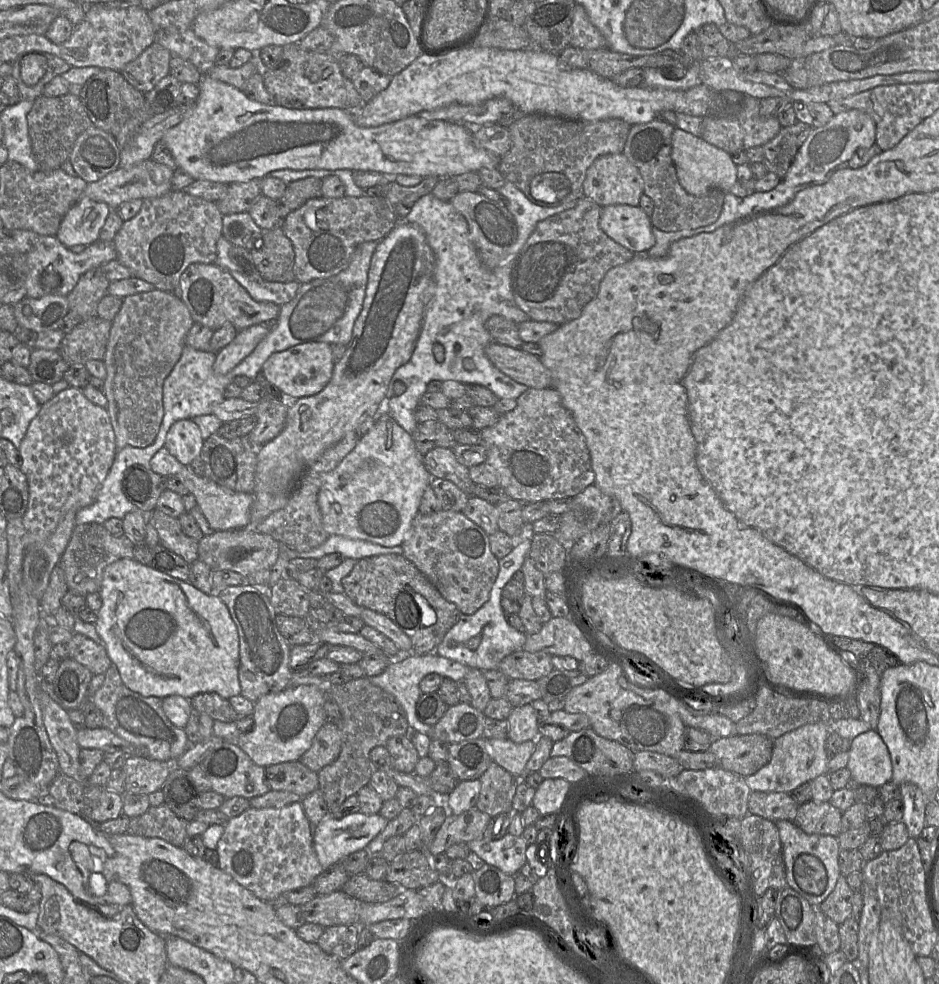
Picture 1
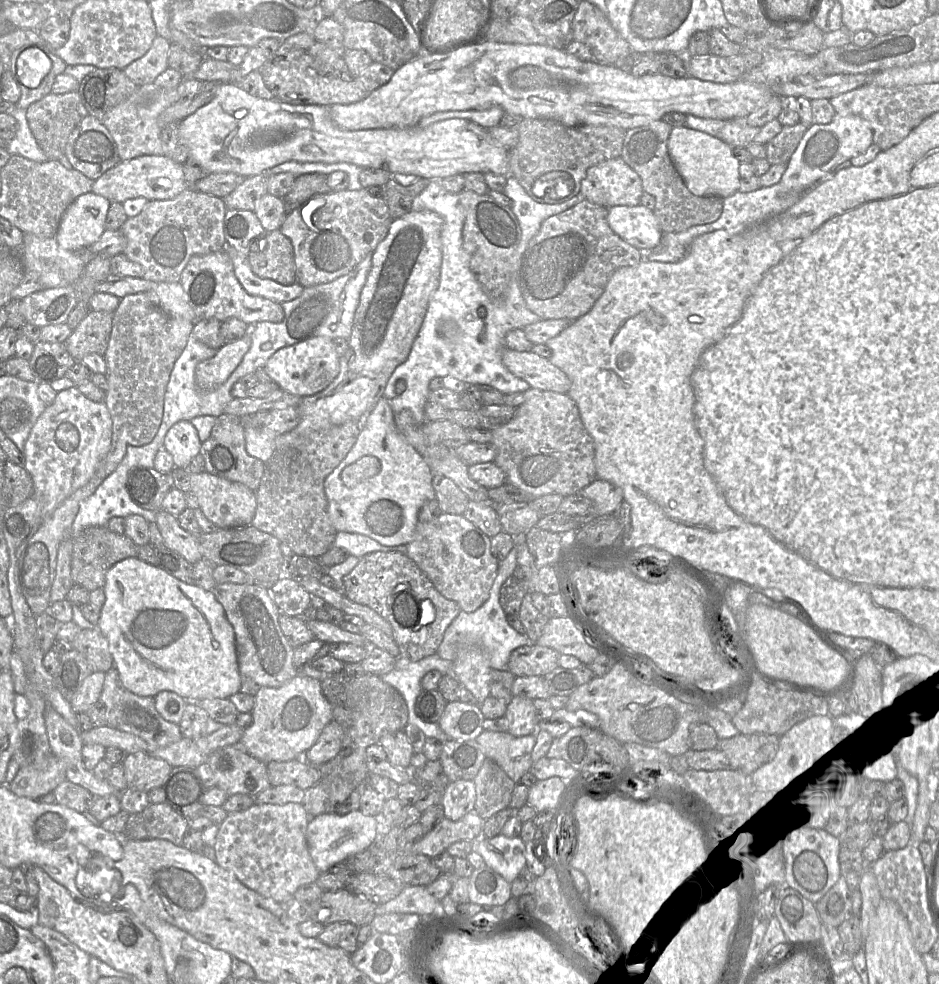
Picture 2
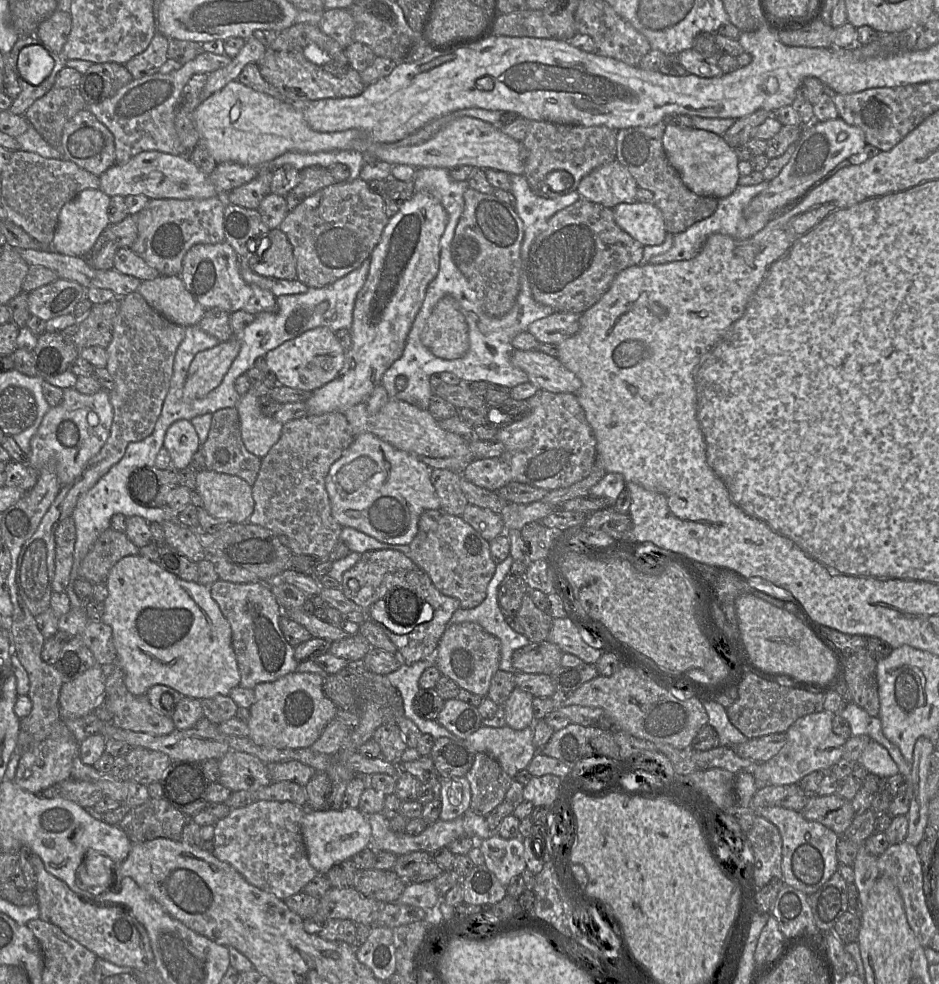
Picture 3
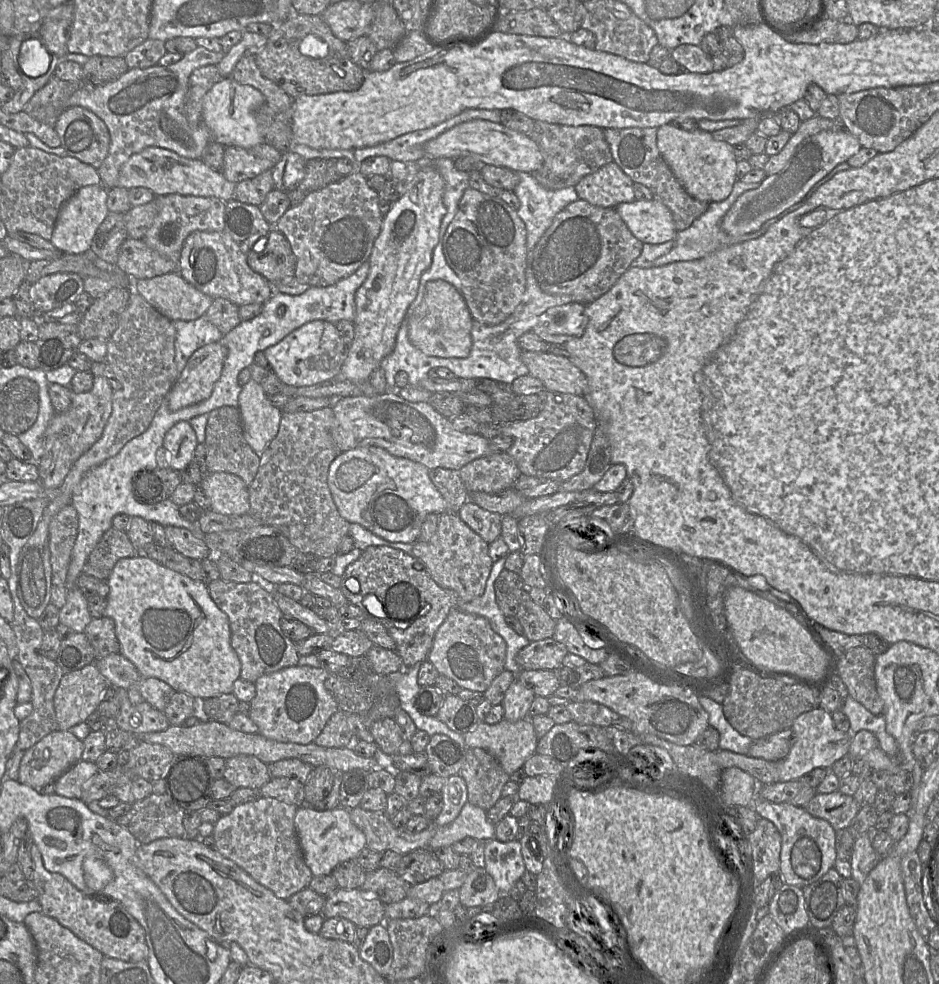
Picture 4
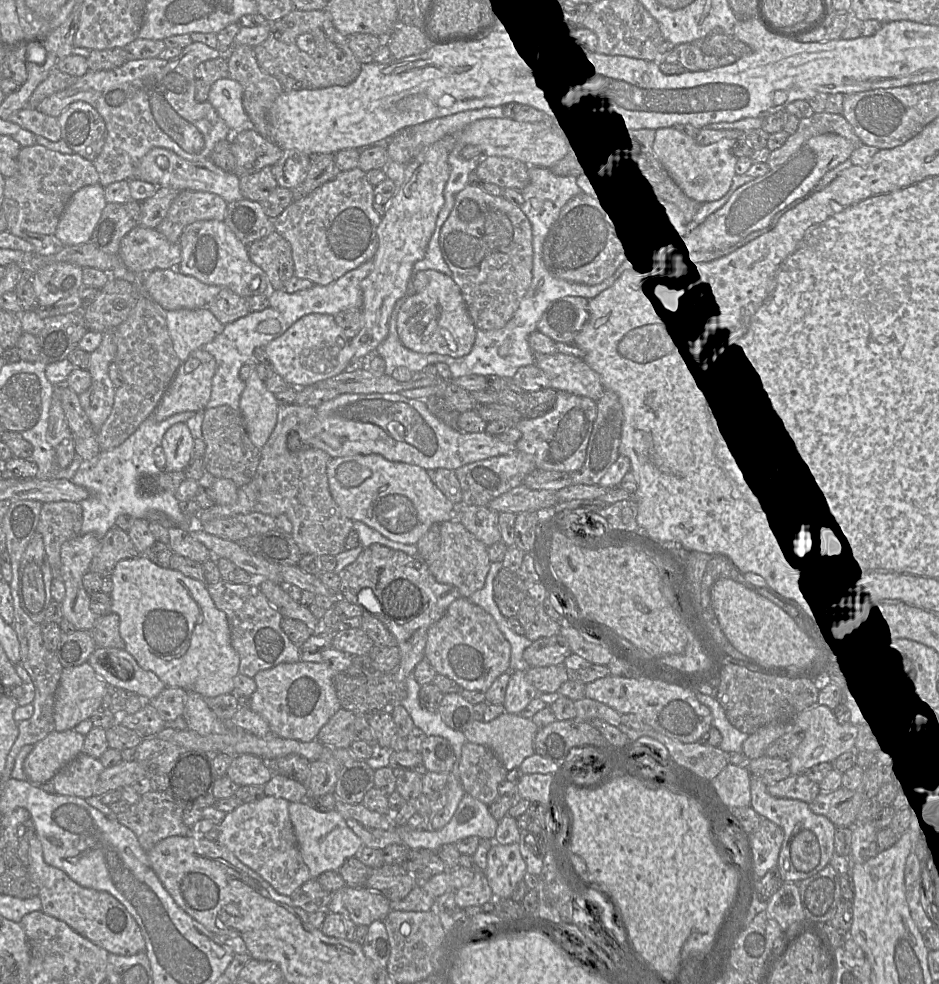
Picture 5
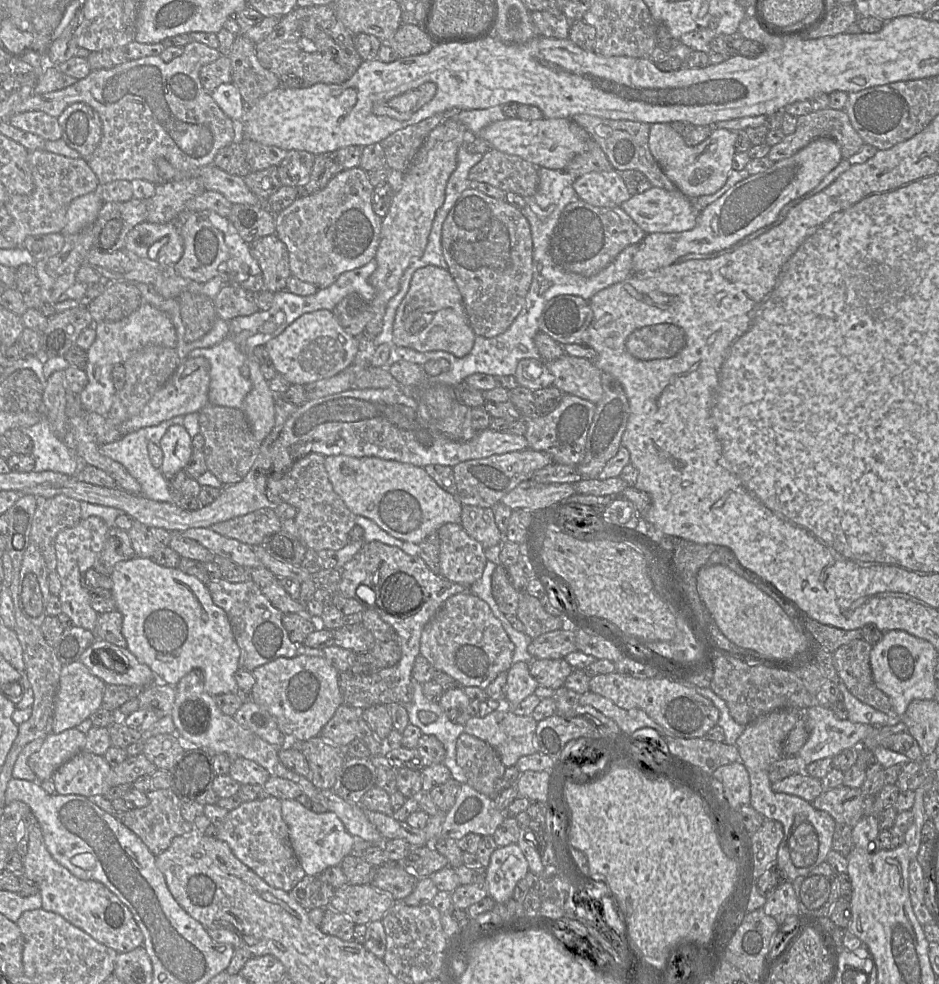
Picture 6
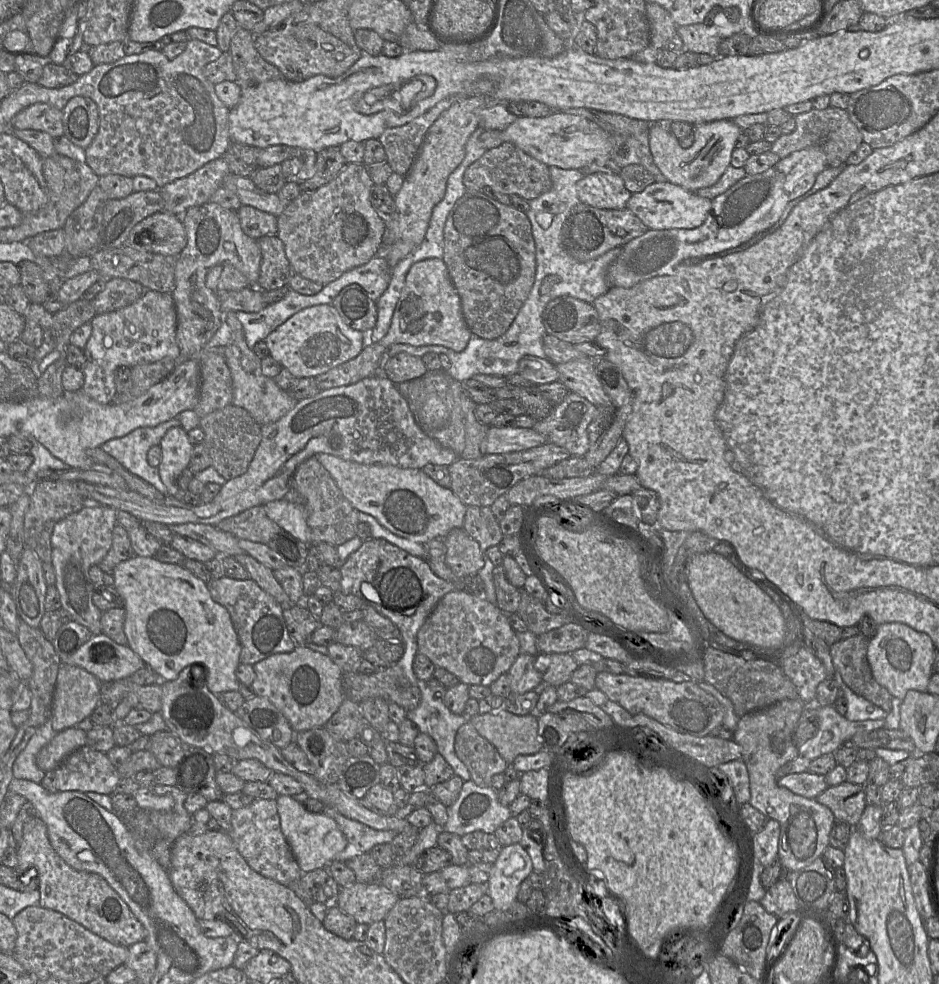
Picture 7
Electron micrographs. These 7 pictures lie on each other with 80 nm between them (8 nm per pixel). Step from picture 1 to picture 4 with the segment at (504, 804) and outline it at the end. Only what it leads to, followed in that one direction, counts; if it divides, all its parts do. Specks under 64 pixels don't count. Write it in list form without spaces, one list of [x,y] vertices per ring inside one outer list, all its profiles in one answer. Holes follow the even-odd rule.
[[[467,748],[459,775],[466,782],[468,802],[485,811],[501,798],[502,789],[510,780],[498,760],[482,748]]]

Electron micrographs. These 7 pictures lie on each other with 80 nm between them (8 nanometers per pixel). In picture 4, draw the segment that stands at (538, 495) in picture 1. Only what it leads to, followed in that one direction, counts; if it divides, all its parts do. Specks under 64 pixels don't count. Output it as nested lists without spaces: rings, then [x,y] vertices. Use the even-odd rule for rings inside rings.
[[[546,389],[542,390],[538,395],[543,402],[543,408],[536,417],[502,427],[501,434],[513,439],[512,446],[506,452],[516,461],[522,475],[565,482],[580,473],[586,464],[596,430],[594,411],[584,396],[553,392]]]

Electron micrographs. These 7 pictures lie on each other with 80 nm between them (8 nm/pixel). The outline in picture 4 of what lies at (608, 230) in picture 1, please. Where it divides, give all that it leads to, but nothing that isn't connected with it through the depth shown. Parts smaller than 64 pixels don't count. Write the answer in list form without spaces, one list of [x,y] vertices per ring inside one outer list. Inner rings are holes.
[[[634,200],[615,207],[631,233],[643,244],[675,240],[677,230],[671,211],[661,201]]]

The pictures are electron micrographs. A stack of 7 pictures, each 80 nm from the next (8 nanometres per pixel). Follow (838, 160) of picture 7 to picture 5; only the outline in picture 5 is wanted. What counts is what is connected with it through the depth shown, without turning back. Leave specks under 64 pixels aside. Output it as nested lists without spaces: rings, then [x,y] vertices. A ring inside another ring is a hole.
[[[814,113],[810,117],[800,119],[796,132],[789,135],[780,148],[770,153],[766,163],[770,169],[785,163],[807,140],[821,134],[842,136],[854,146],[862,144],[853,127],[842,114]]]

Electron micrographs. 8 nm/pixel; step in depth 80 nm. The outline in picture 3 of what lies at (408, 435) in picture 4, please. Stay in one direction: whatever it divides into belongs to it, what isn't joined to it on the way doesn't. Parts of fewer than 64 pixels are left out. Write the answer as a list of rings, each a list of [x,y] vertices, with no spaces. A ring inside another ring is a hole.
[[[390,398],[375,414],[368,412],[366,402],[361,402],[344,411],[344,415],[354,436],[370,432],[395,448],[414,455],[431,469],[449,469],[462,475],[467,465],[475,460],[469,440],[443,429],[440,420],[428,409],[402,400]]]

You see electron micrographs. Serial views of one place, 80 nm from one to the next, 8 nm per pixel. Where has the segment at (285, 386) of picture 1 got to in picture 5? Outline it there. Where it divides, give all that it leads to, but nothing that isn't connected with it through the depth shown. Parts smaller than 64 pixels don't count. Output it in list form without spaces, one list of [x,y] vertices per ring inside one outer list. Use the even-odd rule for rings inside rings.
[[[313,313],[296,321],[284,334],[269,342],[264,350],[273,370],[289,386],[303,388],[334,377],[352,367],[352,348],[349,339],[332,315]]]

